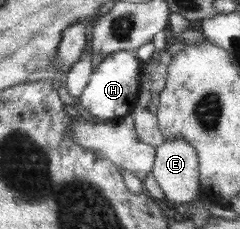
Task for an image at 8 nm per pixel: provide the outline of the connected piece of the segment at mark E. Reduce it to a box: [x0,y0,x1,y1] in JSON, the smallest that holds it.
[151,136,199,208]

